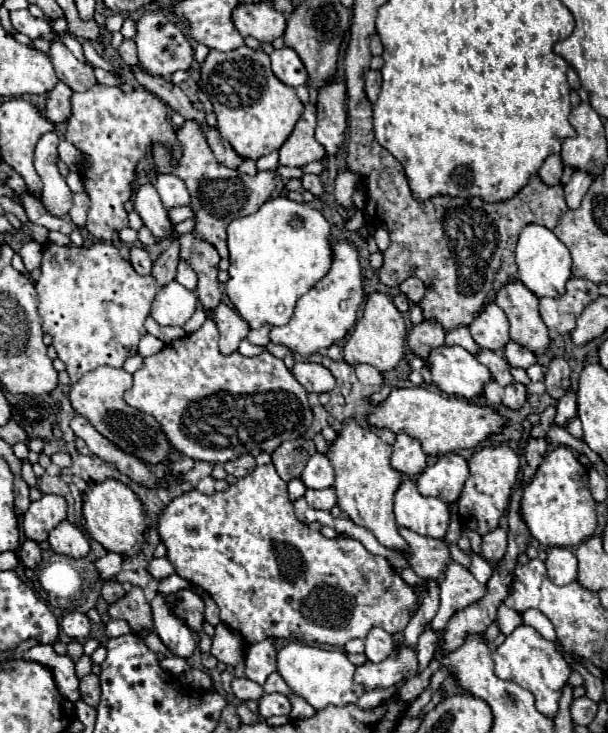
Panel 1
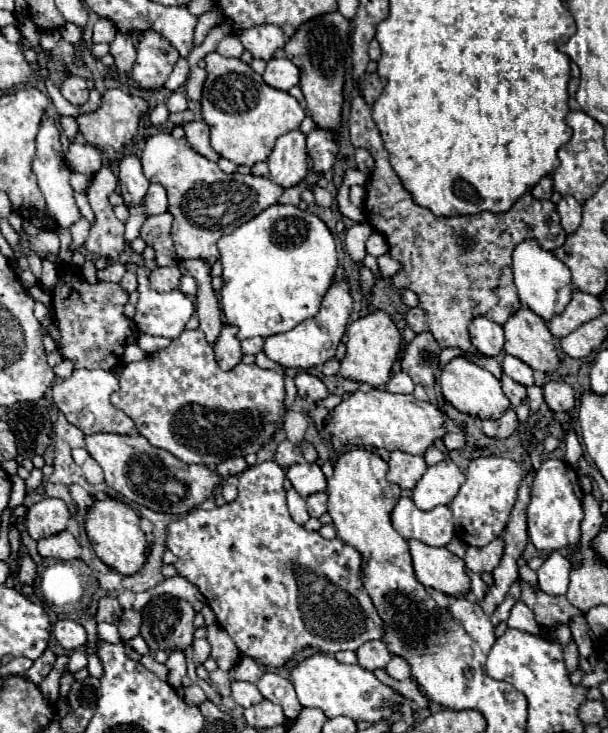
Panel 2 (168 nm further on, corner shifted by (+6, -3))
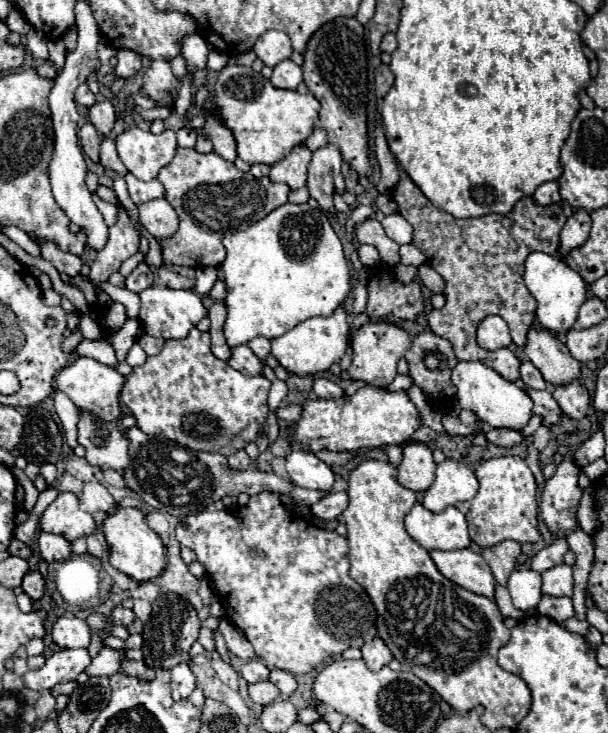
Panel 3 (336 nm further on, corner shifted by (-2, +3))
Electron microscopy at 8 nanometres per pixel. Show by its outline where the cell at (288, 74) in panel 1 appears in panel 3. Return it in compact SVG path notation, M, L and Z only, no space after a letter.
M282 60L278 66L274 66L270 82L274 88L296 90L296 86L302 82L302 68L292 60Z

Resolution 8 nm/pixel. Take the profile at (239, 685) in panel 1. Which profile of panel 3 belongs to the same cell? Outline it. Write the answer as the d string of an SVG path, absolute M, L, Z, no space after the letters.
M258 682L258 684L252 684L248 686L248 692L250 692L250 698L256 702L256 704L270 704L272 700L276 700L280 696L280 690L272 684L272 682Z

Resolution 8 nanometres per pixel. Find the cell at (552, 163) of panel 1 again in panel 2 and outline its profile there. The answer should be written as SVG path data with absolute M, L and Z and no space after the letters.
M546 174L546 176L542 176L540 178L540 182L532 188L532 194L536 196L536 198L540 198L540 200L544 200L544 198L550 198L550 194L552 194L552 178Z

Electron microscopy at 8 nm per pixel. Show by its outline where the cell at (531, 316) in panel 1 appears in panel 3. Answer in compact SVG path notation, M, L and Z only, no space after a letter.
M532 328L528 332L524 354L540 370L544 380L554 386L570 384L580 376L582 364L576 358L572 358L568 348L548 330L538 332L536 328Z

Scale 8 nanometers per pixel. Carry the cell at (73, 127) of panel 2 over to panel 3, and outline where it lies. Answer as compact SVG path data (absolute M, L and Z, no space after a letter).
M84 124L84 126L80 128L78 136L80 136L80 146L82 146L84 154L86 154L92 162L98 164L98 162L100 162L100 142L102 142L102 138L98 136L96 128L94 128L92 124Z

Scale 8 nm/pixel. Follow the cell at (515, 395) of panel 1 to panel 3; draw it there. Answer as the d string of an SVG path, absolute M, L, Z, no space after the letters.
M492 428L486 432L486 440L496 444L496 446L502 446L502 448L514 448L518 446L524 438L520 432L516 430L506 430L506 428Z

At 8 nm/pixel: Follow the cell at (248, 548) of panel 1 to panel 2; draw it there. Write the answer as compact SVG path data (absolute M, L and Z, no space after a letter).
M262 462L256 464L252 468L246 468L242 474L238 474L238 498L234 502L226 502L224 506L216 506L212 510L202 510L202 508L194 508L186 514L182 514L178 520L170 522L166 528L166 546L168 550L172 550L172 554L178 558L176 560L176 570L182 578L186 578L188 582L192 582L194 586L198 586L198 590L204 594L204 598L208 600L208 606L214 610L218 624L232 636L232 640L236 642L238 650L246 656L256 658L262 664L270 664L270 666L282 666L286 660L290 660L290 656L306 646L316 648L320 652L326 654L336 654L340 650L358 650L364 642L368 640L378 640L384 636L384 624L382 618L376 610L376 606L372 604L368 592L364 590L362 584L362 556L356 548L348 546L346 542L342 542L340 538L334 540L324 540L318 532L306 532L302 526L298 526L286 508L286 490L282 488L284 482L284 470L276 464L276 462Z

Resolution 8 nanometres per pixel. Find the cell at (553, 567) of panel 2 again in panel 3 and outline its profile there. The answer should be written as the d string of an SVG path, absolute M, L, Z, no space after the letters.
M560 564L542 572L542 594L572 596L572 584L572 568L568 564Z

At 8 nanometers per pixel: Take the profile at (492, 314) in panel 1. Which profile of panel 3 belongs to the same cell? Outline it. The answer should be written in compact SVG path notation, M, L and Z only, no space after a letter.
M498 315L484 318L476 330L476 340L484 350L500 350L510 346L510 328Z

